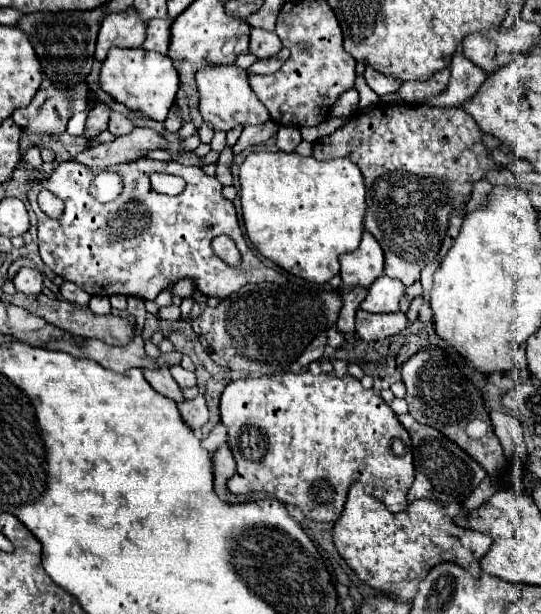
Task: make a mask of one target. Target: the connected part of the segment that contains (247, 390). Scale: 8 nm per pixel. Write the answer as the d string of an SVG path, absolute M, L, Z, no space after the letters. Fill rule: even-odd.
M300 371L300 373L284 373L284 375L274 375L274 377L258 377L258 379L236 379L232 383L226 385L224 393L222 393L222 399L220 399L220 417L222 417L222 423L226 425L228 429L228 445L232 449L232 455L238 463L238 471L236 475L228 481L228 489L230 493L234 495L242 495L242 493L254 493L254 491L266 491L270 495L274 495L278 501L282 503L290 503L290 505L296 505L308 519L314 519L314 521L336 521L344 509L344 501L346 501L346 495L348 495L348 487L354 483L354 481L362 481L364 485L370 487L370 493L380 499L392 513L400 513L402 509L406 509L408 501L406 501L406 493L410 489L410 485L414 483L414 465L412 465L412 453L410 453L410 435L408 431L400 425L400 421L396 419L396 413L390 409L390 405L386 405L382 401L382 397L374 395L372 389L364 389L360 385L358 379L346 375L346 377L334 377L334 375L326 375L326 373L320 373L320 375L312 375L310 371ZM394 439L402 439L404 445L406 445L406 453L402 457L394 455L392 451L392 441Z

